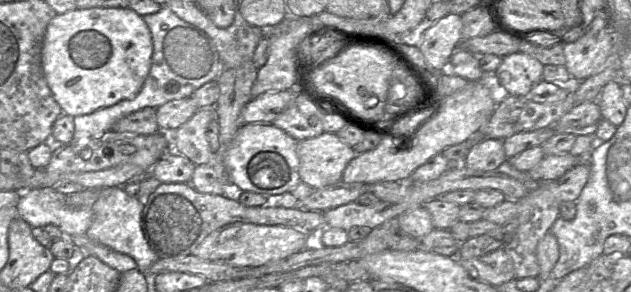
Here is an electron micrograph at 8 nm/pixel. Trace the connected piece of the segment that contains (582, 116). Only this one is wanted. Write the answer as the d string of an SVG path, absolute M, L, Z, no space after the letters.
M595 100L576 104L555 122L553 127L556 134L595 135L601 121L600 106L598 101Z

